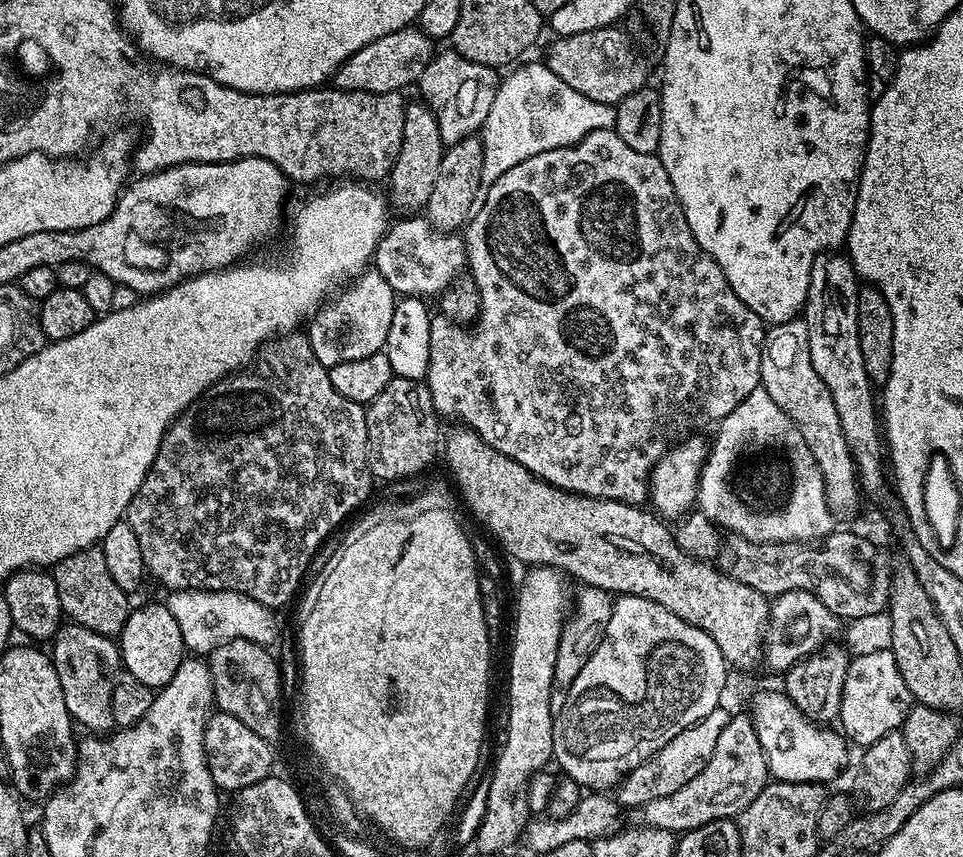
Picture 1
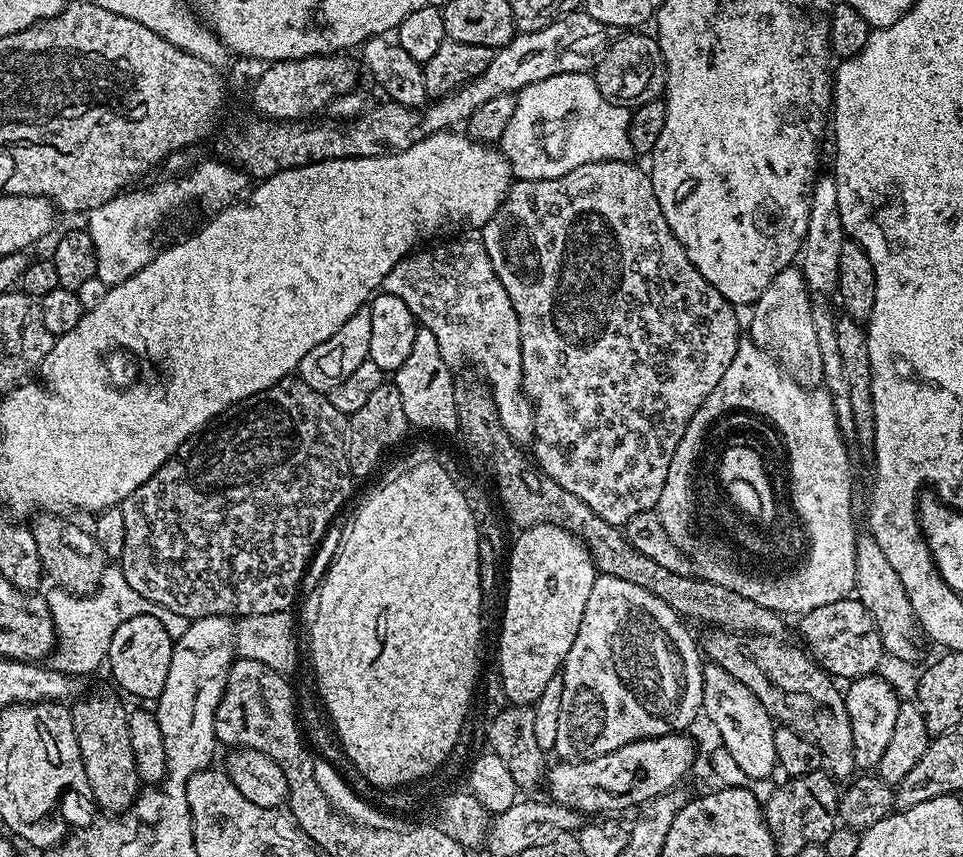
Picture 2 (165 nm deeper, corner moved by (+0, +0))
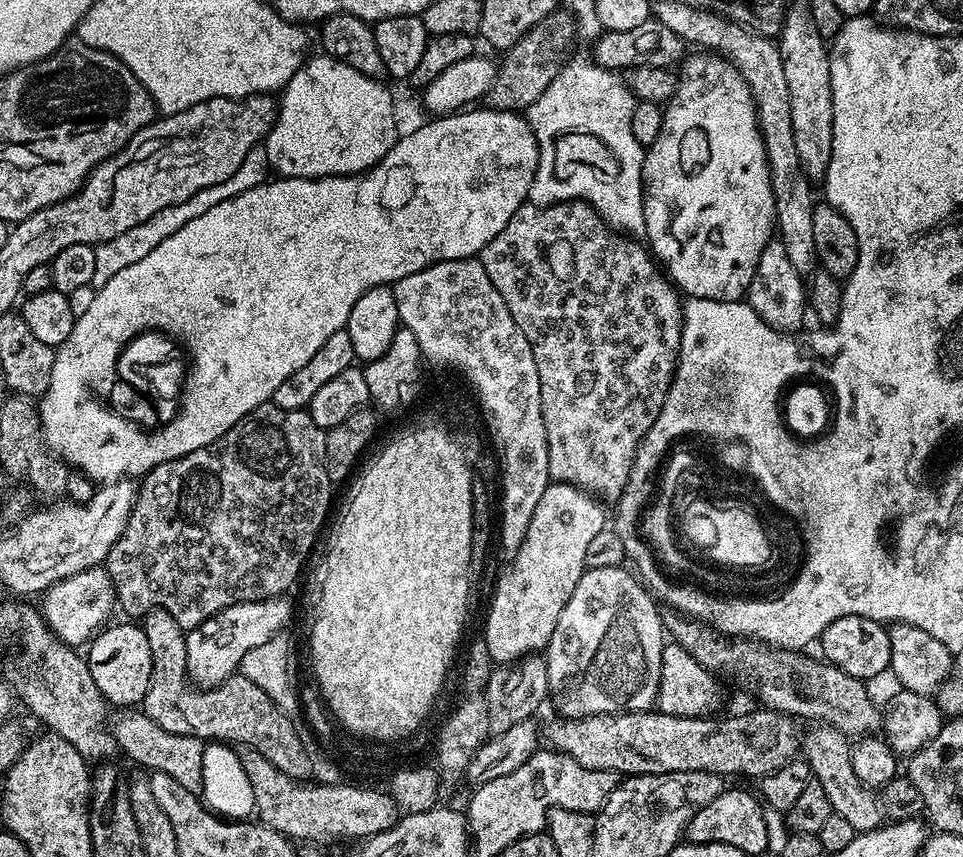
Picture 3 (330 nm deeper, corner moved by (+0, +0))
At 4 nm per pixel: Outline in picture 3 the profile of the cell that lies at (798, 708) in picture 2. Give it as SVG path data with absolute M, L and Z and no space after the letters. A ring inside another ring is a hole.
M827 726L809 728L812 729L808 733L805 731L802 736L802 756L808 761L812 779L822 786L822 794L826 794L833 813L846 818L846 822L850 822L850 826L854 826L858 834L881 827L886 817L880 807L877 793L862 782L858 782L858 774L854 774L853 745L849 737L843 736L837 728Z

